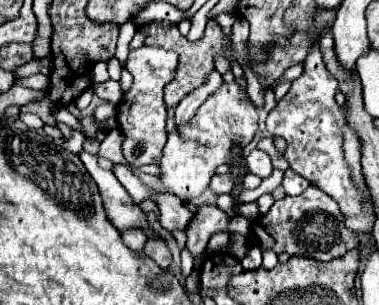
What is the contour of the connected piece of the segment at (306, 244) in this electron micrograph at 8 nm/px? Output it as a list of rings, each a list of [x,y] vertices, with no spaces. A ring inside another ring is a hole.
[[[308,187],[302,195],[296,197],[284,197],[272,205],[268,215],[260,217],[252,225],[252,233],[258,239],[258,249],[250,249],[248,255],[240,261],[242,269],[258,269],[260,267],[260,255],[264,249],[274,249],[276,253],[288,253],[288,255],[302,255],[316,261],[330,261],[336,257],[342,257],[344,253],[352,251],[358,245],[356,233],[344,227],[342,215],[338,211],[338,203],[324,195],[324,191],[318,191],[318,187]]]

